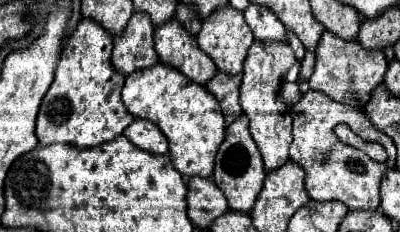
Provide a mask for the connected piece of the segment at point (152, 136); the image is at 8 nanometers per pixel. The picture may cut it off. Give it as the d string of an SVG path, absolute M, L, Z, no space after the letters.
M136 118L124 132L124 136L140 150L152 152L152 154L168 154L168 140L162 134L162 130L150 122Z

